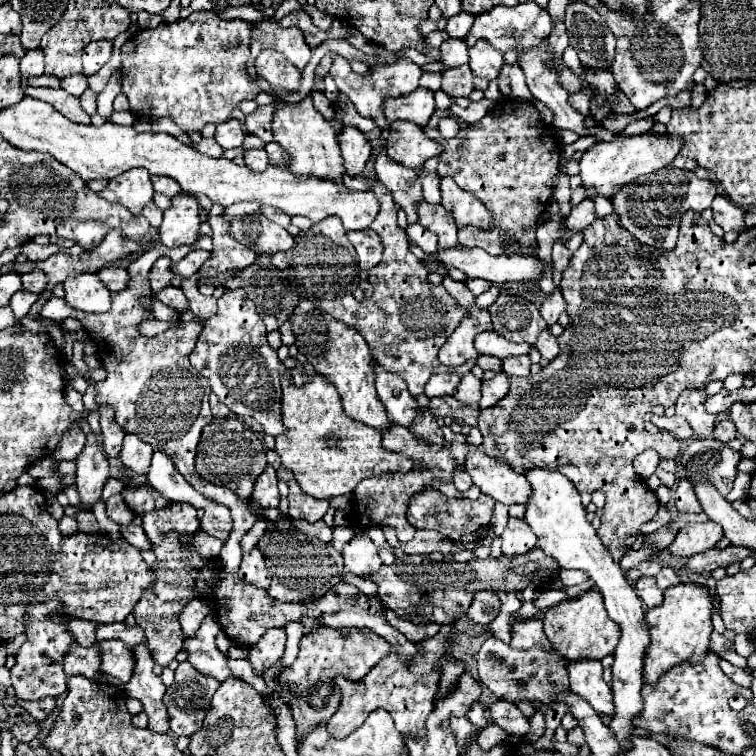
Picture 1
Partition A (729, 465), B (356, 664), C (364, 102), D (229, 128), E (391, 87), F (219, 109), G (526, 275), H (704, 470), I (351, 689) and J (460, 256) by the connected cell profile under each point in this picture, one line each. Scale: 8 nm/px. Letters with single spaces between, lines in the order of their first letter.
A H
B
C E
D
F
G J
I

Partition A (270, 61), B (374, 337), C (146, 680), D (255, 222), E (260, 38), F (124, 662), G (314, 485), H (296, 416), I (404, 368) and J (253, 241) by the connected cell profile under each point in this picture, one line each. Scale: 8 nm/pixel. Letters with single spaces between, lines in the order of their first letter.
A
B I
C
D J
E
F
G H

